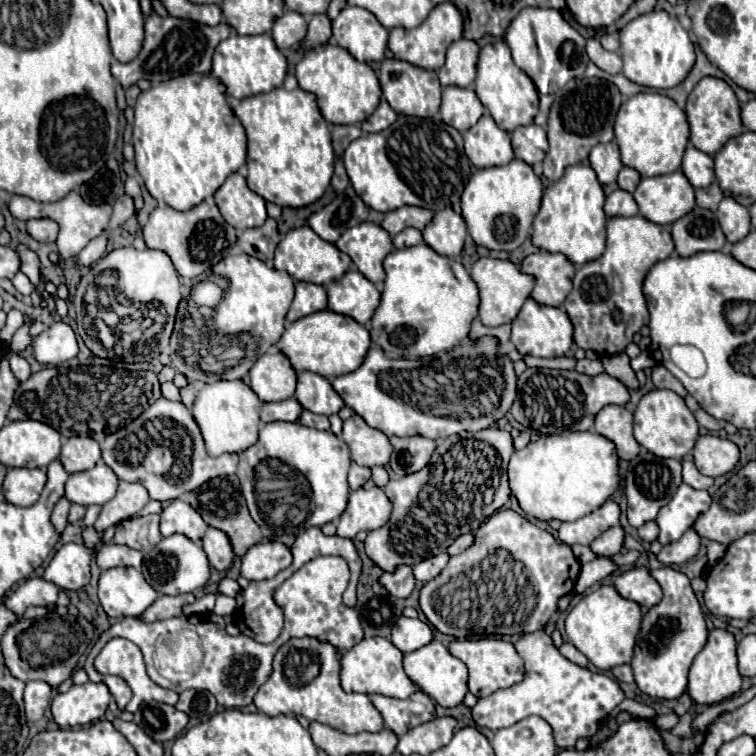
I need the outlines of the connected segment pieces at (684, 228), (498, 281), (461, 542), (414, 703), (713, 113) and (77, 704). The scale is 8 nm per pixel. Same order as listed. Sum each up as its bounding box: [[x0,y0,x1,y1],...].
[[670,208,728,256],[470,258,534,326],[446,534,474,556],[370,692,436,736],[686,76,744,156],[52,682,112,728]]

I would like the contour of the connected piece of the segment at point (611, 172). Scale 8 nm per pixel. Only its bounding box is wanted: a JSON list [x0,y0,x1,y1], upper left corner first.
[590,142,624,184]

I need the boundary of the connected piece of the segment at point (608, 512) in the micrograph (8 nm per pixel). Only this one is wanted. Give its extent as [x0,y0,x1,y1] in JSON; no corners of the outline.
[558,500,620,546]

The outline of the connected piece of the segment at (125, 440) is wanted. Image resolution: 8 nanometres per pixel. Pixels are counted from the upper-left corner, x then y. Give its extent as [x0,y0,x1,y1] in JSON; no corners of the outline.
[102,398,238,502]

